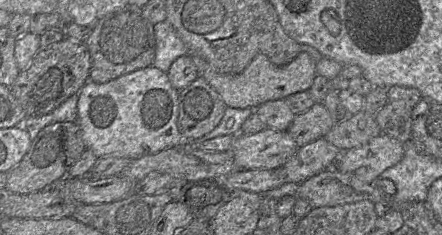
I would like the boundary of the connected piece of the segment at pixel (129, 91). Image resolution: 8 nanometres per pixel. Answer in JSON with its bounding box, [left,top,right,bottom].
[77,65,185,160]

